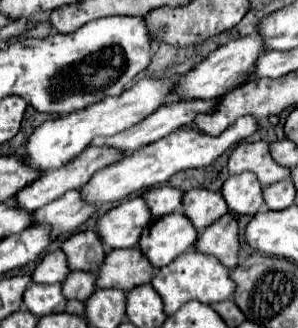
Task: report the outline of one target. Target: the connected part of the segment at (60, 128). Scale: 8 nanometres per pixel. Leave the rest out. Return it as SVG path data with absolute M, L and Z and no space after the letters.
M139 80L135 86L131 86L129 90L125 90L119 96L107 96L87 108L75 110L67 116L55 118L55 120L47 120L43 124L39 124L33 134L27 138L25 142L25 152L21 154L21 160L39 172L51 170L51 168L59 168L65 162L69 162L71 158L75 158L79 152L83 152L89 142L97 136L113 136L121 130L125 130L127 126L133 126L135 122L141 122L147 114L155 112L169 96L171 96L171 86L173 82L161 82L161 80Z

